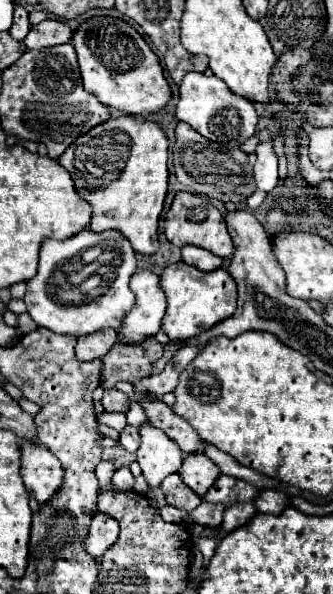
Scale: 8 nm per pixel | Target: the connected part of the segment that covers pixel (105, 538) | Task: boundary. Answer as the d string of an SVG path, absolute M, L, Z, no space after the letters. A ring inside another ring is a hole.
M97 511L89 525L89 533L83 541L83 547L91 557L101 559L101 555L117 541L117 537L119 537L119 523L113 517Z

